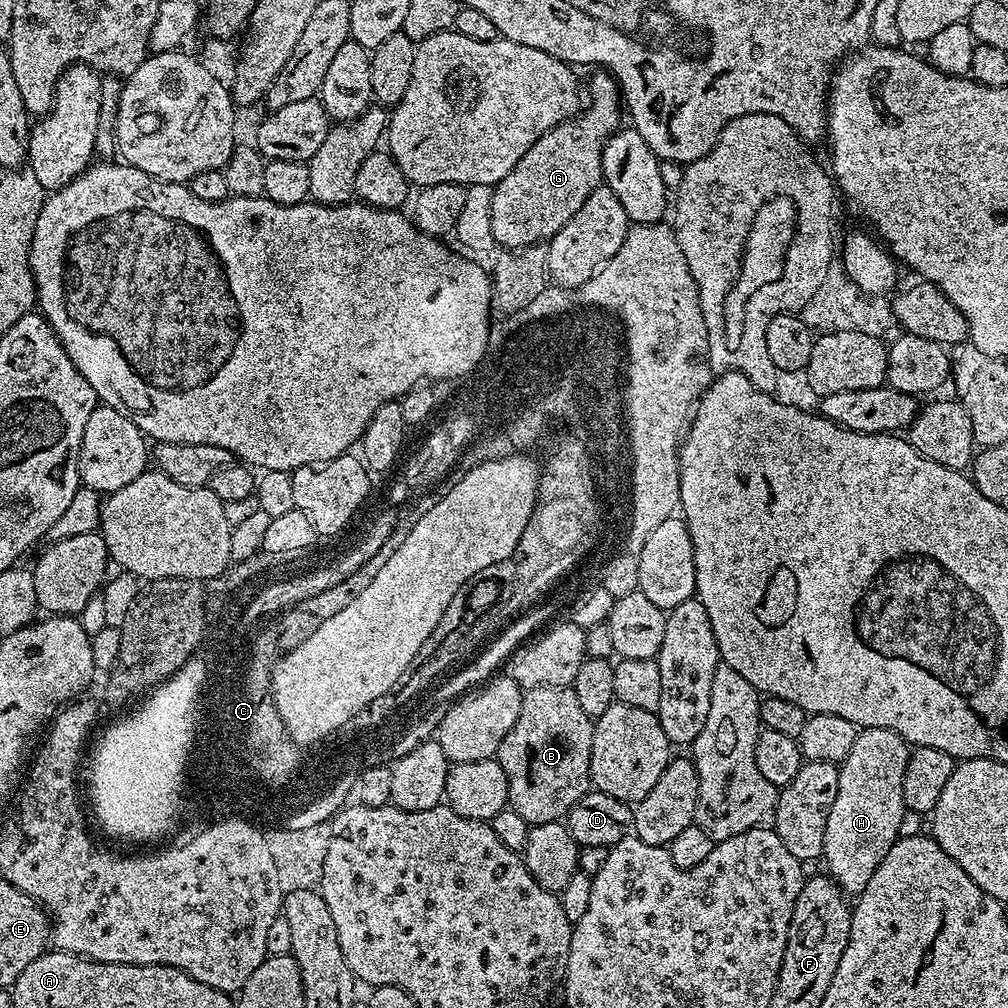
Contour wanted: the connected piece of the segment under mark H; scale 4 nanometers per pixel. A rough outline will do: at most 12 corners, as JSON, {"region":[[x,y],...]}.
{"region":[[860,728],[822,864],[849,897],[901,835],[910,746]]}

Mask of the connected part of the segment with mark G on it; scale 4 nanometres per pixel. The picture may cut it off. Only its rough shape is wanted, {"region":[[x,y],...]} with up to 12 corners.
{"region":[[600,70],[583,111],[539,136],[494,185],[501,249],[551,240],[601,187],[621,127]]}

